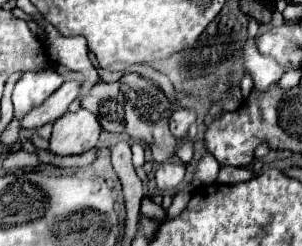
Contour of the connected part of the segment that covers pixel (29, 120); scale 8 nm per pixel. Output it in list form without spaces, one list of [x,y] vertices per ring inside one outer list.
[[[67,81],[63,83],[39,109],[33,109],[25,119],[23,127],[41,127],[45,123],[53,123],[59,117],[63,117],[69,109],[69,105],[75,101],[79,93],[79,81]]]

